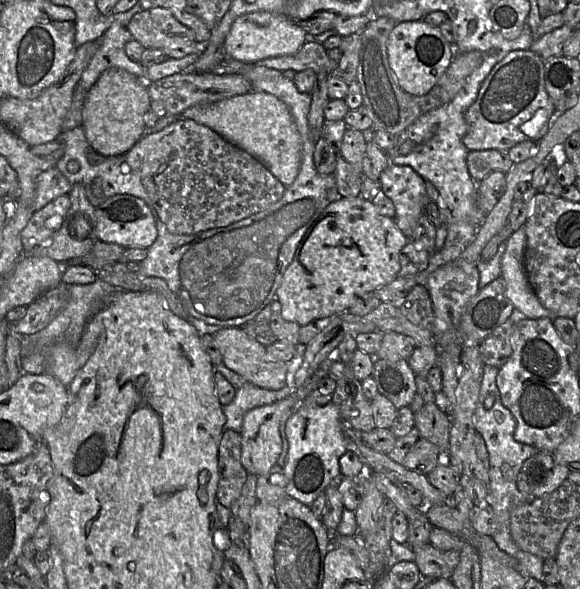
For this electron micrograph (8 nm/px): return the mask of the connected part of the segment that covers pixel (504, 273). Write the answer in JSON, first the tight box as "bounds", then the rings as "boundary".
{"bounds":[501,225,557,319],"boundary":[[[524,225],[506,241],[506,250],[501,259],[501,276],[506,283],[506,296],[515,308],[517,317],[528,319],[557,318],[539,301],[532,290],[524,268],[526,248]]]}

